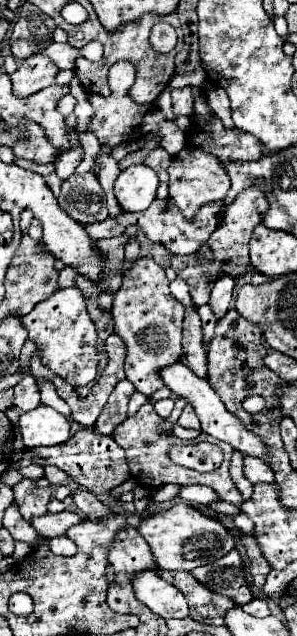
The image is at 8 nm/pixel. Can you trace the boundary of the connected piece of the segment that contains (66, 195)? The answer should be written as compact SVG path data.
M94 173L72 175L62 183L58 205L80 225L100 223L108 219L106 197Z

